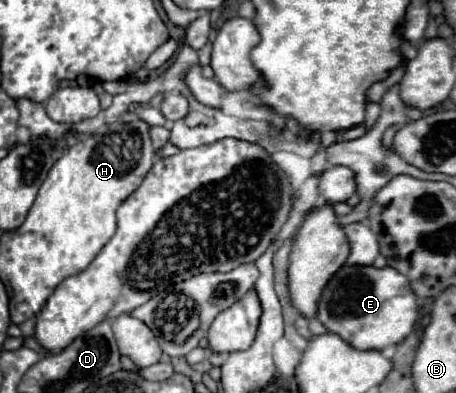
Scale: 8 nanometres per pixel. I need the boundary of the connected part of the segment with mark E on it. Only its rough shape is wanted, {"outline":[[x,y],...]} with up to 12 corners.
{"outline":[[342,266],[318,320],[358,350],[412,332],[416,294],[390,266]]}

